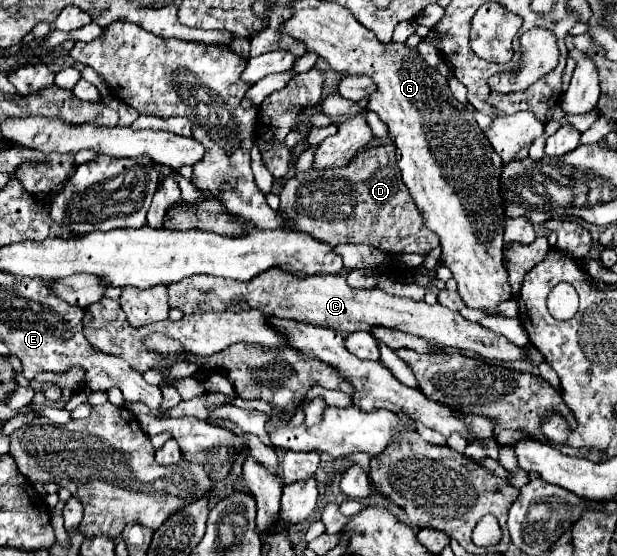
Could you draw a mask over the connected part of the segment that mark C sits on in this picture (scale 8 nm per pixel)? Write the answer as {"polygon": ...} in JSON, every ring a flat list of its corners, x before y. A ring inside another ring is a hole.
{"polygon":[[280,266,266,270,264,274,252,278,252,282,232,282,224,278,186,278,168,286,168,302,170,308,178,308,184,314,194,312,240,312,258,308,264,314,276,318,290,318,312,322,324,328,340,330,340,332,356,332,370,330,372,326,392,326,402,332,426,338,436,346,444,348,464,348,472,350,488,360,518,360,526,358,528,350,512,344,506,336,484,328,478,322,470,322,460,312,452,312,442,304,426,304,414,302,402,296,390,296,378,288,352,288,348,286,344,276,332,274,314,274,314,276,296,276,288,274]]}

